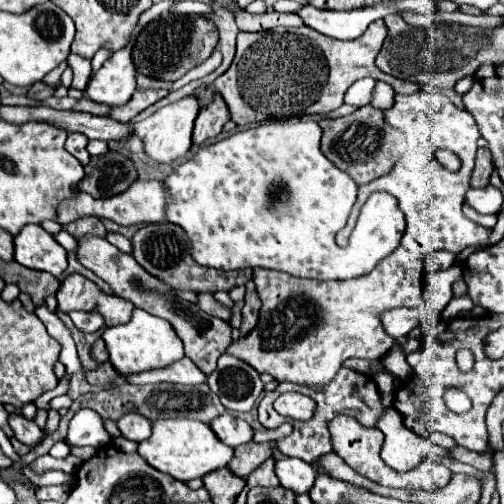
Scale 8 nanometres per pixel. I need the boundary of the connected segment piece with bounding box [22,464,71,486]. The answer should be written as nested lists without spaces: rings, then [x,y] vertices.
[[[29,464],[22,465],[22,472],[35,486],[69,484],[71,480],[71,474],[61,472],[61,470],[49,470],[45,474],[35,474]]]

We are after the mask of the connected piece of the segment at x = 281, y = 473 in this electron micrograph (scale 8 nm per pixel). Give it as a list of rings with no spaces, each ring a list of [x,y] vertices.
[[[283,458],[277,462],[277,478],[283,488],[293,490],[295,494],[307,494],[313,486],[319,470],[299,458]]]

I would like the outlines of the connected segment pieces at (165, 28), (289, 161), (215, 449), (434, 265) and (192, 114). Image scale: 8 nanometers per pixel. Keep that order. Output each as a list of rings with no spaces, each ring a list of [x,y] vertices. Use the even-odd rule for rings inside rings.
[[[161,16],[145,26],[141,36],[137,38],[133,58],[139,72],[157,76],[163,80],[177,80],[187,74],[193,66],[207,60],[217,46],[219,34],[217,28],[207,22],[203,16]],[[165,32],[165,36],[163,36]],[[183,54],[183,58],[179,58]]]
[[[295,117],[287,119],[274,119],[269,123],[263,123],[263,126],[255,126],[255,128],[249,128],[249,130],[243,130],[243,132],[237,132],[225,140],[219,140],[215,144],[209,144],[209,146],[203,146],[199,148],[199,152],[179,164],[175,168],[175,172],[171,176],[165,178],[165,186],[171,190],[173,194],[173,200],[167,204],[167,220],[173,222],[173,224],[179,224],[191,238],[193,242],[193,260],[203,264],[203,266],[211,266],[211,268],[217,268],[217,270],[239,270],[239,268],[255,268],[255,266],[265,266],[265,268],[273,268],[273,270],[281,270],[281,272],[287,272],[291,276],[301,276],[301,278],[317,278],[317,280],[345,280],[355,278],[367,272],[373,270],[373,266],[385,258],[387,254],[391,254],[399,242],[401,242],[401,236],[405,232],[405,218],[403,218],[403,212],[397,208],[397,200],[393,196],[389,196],[387,192],[375,192],[371,194],[371,198],[365,202],[363,206],[363,216],[359,218],[357,222],[357,228],[355,232],[351,234],[349,238],[349,246],[345,248],[339,248],[335,244],[335,234],[345,226],[347,218],[349,218],[349,212],[355,204],[355,196],[357,196],[357,184],[353,182],[353,178],[349,178],[349,174],[345,174],[343,170],[339,170],[337,166],[333,166],[333,162],[329,162],[325,158],[325,154],[321,154],[321,126],[313,120],[306,120],[305,117]]]
[[[179,418],[179,420],[155,420],[153,434],[139,444],[139,454],[157,470],[171,474],[181,482],[187,482],[193,478],[203,478],[213,470],[225,468],[233,458],[233,448],[225,446],[213,434],[209,424],[189,418]]]
[[[447,250],[433,252],[433,254],[429,254],[427,260],[425,260],[425,270],[427,270],[429,274],[439,272],[439,270],[445,270],[445,268],[449,268],[449,266],[455,262],[455,258],[457,258],[457,256],[455,256],[453,252],[447,252]]]
[[[187,96],[187,98],[181,98],[179,102],[173,102],[157,110],[153,116],[141,122],[129,122],[129,128],[133,130],[133,134],[137,134],[143,140],[145,152],[149,158],[153,158],[159,164],[173,164],[191,150],[191,132],[193,132],[193,122],[197,114],[199,114],[199,102]]]

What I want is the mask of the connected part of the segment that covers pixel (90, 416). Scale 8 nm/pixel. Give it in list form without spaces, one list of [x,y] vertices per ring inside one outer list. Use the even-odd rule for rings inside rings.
[[[81,408],[69,422],[67,442],[73,446],[93,446],[103,448],[111,442],[111,434],[105,432],[103,418],[89,408]]]

